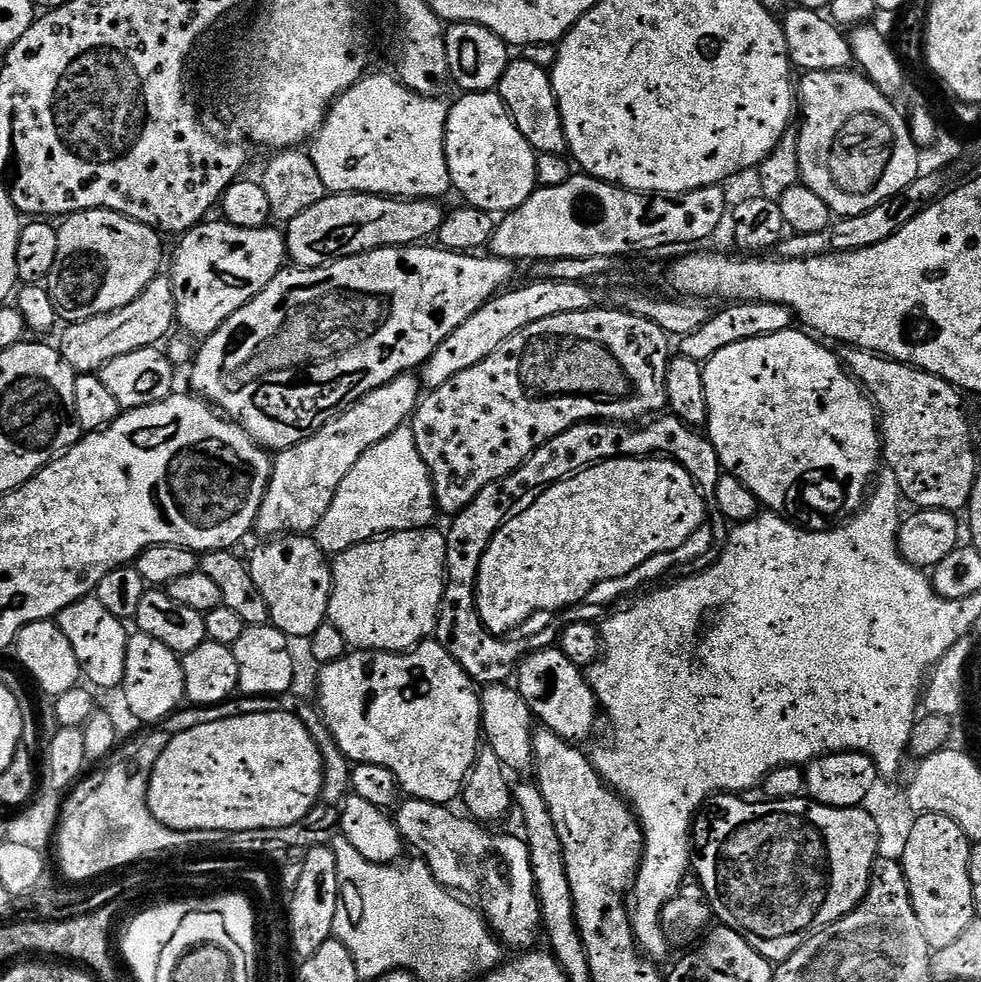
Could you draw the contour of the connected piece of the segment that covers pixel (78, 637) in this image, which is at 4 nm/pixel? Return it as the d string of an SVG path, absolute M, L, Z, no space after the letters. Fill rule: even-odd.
M91 595L66 606L66 610L59 614L58 623L62 634L66 634L70 647L74 649L83 679L89 680L87 683L93 689L119 689L126 674L126 646L130 635L129 629L124 629L127 628L125 621L114 618L114 614L110 614L110 610L106 610L106 606L102 606L95 595Z

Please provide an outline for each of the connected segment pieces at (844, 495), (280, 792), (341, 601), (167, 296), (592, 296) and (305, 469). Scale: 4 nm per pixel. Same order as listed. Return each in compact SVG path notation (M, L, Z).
M789 330L787 332L783 332L782 334L770 334L769 336L763 336L762 338L750 338L746 342L734 342L734 346L726 346L726 350L718 350L718 354L714 354L714 358L710 358L706 361L706 363L703 365L706 406L708 407L706 435L710 443L712 443L714 446L714 450L718 454L721 469L723 469L727 475L738 478L738 482L742 482L742 486L746 486L746 490L750 490L750 494L754 494L756 499L760 501L761 505L763 505L767 511L775 512L776 515L783 516L785 520L801 528L807 528L810 532L824 532L827 528L836 527L838 522L843 521L845 518L851 516L852 513L859 512L861 504L864 503L866 497L869 495L870 489L874 484L874 477L881 471L882 468L882 437L880 435L880 422L875 404L872 403L868 393L865 392L864 389L852 379L848 369L844 367L841 357L837 355L837 353L835 356L830 349L823 348L823 346L819 344L821 341L817 339L815 335L809 334L804 330L799 330L800 332L796 331L797 330Z
M255 712L234 718L222 718L222 722L206 722L206 726L194 726L194 730L186 730L169 739L148 780L148 805L156 821L165 824L167 828L172 828L175 832L206 830L210 834L216 834L216 832L233 834L240 831L270 831L272 828L288 827L299 822L310 814L313 807L321 803L320 791L324 788L324 769L326 769L326 763L314 738L311 737L311 731L294 713Z
M436 526L389 532L387 536L350 546L350 550L345 552L337 552L330 564L332 593L328 603L327 623L335 626L342 638L346 638L349 649L370 652L409 651L423 644L436 631L440 604L444 600L447 566L448 538Z
M161 274L152 279L150 286L146 286L134 302L110 314L98 314L94 318L69 323L65 327L68 329L60 336L58 351L77 374L96 374L106 366L106 362L114 362L114 358L122 358L122 354L134 354L134 350L159 345L159 340L163 341L175 324L172 282L167 275Z
M533 279L531 283L493 296L474 314L470 314L470 318L466 318L466 322L462 322L462 326L458 326L458 330L454 330L454 334L450 334L450 338L446 338L446 342L442 342L442 346L438 346L438 350L434 350L434 354L423 364L423 387L428 390L437 388L450 382L454 374L462 374L462 370L478 366L478 362L490 358L490 354L494 354L494 350L498 350L498 346L502 346L506 338L514 338L518 330L526 330L526 326L542 322L542 318L597 307L596 292L587 283L537 279Z
M405 374L394 378L389 384L366 394L357 404L347 408L341 416L333 418L310 438L277 451L272 462L272 477L262 498L262 506L256 515L255 535L264 536L260 538L279 538L289 534L315 533L318 522L322 522L322 514L326 514L326 510L330 510L330 502L334 502L338 486L342 486L342 478L346 478L346 474L354 470L354 462L358 462L358 458L362 458L362 454L366 454L370 446L378 446L382 438L394 434L394 430L405 427L406 421L416 411L416 405L422 399L422 384L414 377L415 375Z

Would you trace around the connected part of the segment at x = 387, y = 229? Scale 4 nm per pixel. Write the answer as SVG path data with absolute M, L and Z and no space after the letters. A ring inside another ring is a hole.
M366 192L351 194L329 194L318 206L302 210L298 218L287 221L284 232L286 256L297 268L320 268L323 264L332 264L342 258L357 256L363 252L373 252L375 248L402 248L416 246L427 236L435 237L439 233L446 215L436 200L401 200L391 196L370 196Z

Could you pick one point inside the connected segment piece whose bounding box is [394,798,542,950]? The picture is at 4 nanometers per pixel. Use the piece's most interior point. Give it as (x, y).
(496, 873)

